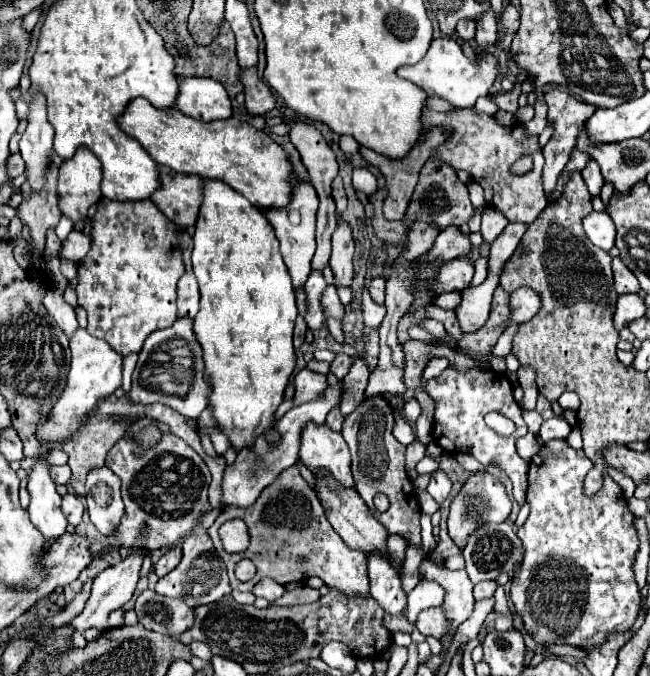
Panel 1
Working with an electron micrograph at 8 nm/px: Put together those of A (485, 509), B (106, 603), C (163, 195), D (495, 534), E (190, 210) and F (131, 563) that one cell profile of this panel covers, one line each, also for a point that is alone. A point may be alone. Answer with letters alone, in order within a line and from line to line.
A
B F
C E
D

